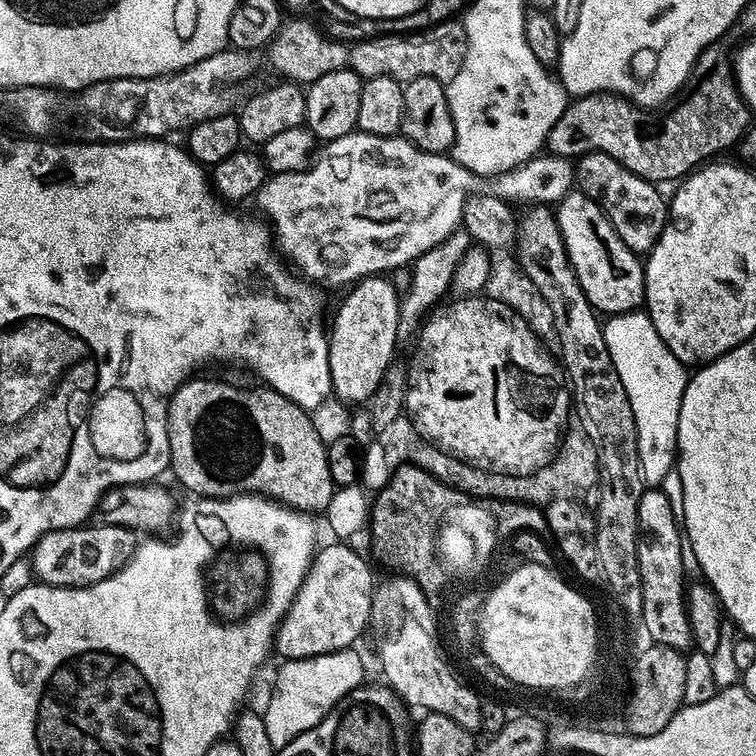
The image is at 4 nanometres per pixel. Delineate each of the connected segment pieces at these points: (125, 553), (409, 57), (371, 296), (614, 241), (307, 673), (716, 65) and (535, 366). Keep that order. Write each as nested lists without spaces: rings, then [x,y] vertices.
[[[99,523],[52,530],[45,534],[30,553],[33,577],[39,583],[50,584],[54,588],[85,588],[94,582],[102,582],[128,563],[138,543],[137,533],[123,524]]]
[[[459,19],[447,20],[422,32],[409,32],[402,36],[378,36],[357,40],[349,47],[347,67],[364,80],[389,76],[401,82],[414,78],[433,76],[436,80],[449,81],[462,70],[462,58],[466,58],[466,30]]]
[[[383,275],[367,276],[347,292],[330,322],[328,360],[393,360],[400,340],[401,301],[396,284]]]
[[[573,190],[555,205],[554,215],[574,274],[597,313],[637,311],[644,304],[644,265],[641,257],[618,238],[618,230],[599,204],[585,192]]]
[[[355,647],[343,648],[314,658],[284,660],[281,663],[272,697],[268,700],[268,709],[262,712],[266,734],[276,749],[285,748],[294,742],[294,738],[298,738],[298,734],[318,726],[318,722],[322,722],[322,718],[326,718],[328,711],[340,704],[346,694],[365,683],[364,660],[356,651]]]
[[[710,47],[699,56],[682,95],[661,120],[622,96],[606,92],[581,96],[573,99],[562,118],[554,122],[554,130],[548,135],[547,151],[553,156],[569,158],[579,158],[586,152],[610,154],[610,158],[622,162],[626,170],[657,186],[663,185],[663,180],[683,180],[689,172],[719,157],[716,155],[726,151],[731,144],[732,147],[739,145],[750,127],[748,105],[736,88],[729,57],[724,57],[718,49]]]
[[[487,294],[461,296],[448,301],[450,301],[449,304],[447,302],[441,303],[427,313],[426,323],[419,335],[415,337],[416,364],[414,360],[408,366],[408,393],[404,404],[407,415],[425,439],[436,444],[442,451],[446,451],[450,455],[474,465],[474,467],[494,471],[498,474],[532,475],[540,467],[546,466],[552,459],[556,458],[557,449],[566,431],[568,416],[570,420],[570,388],[566,383],[565,373],[562,371],[557,357],[544,347],[527,322],[514,310],[510,310],[510,306],[497,300],[491,300]]]

